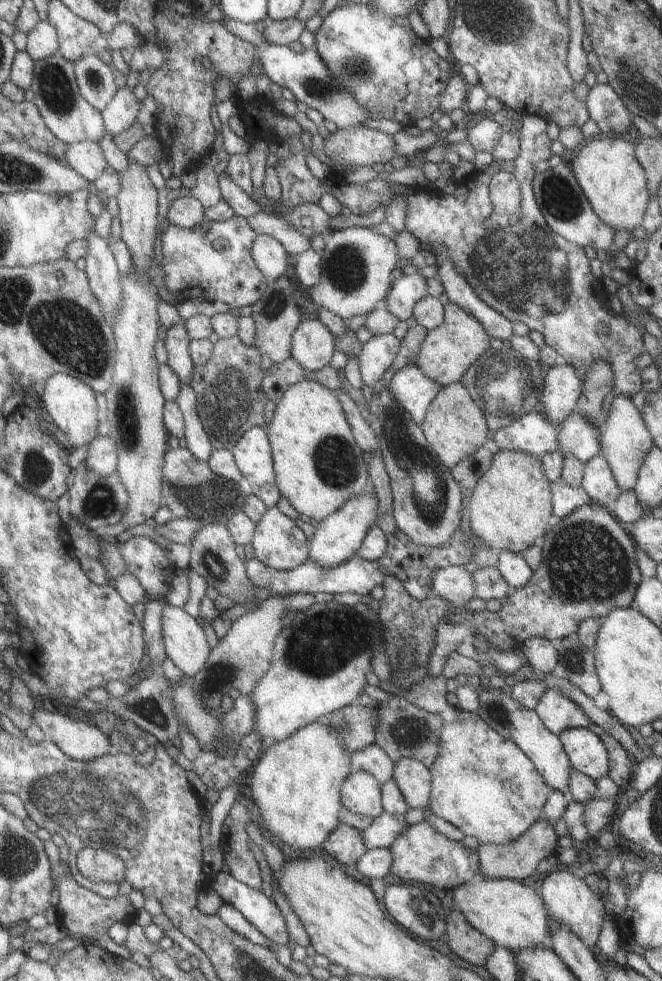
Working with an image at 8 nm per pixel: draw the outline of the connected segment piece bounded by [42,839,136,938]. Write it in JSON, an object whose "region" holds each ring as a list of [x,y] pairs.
{"region":[[[50,839],[43,843],[43,852],[49,862],[49,872],[51,872],[51,888],[57,888],[57,904],[55,904],[58,922],[68,932],[79,938],[95,938],[101,936],[107,929],[115,923],[131,924],[135,918],[135,908],[131,906],[127,896],[119,895],[111,898],[97,896],[91,890],[79,886],[74,880],[75,872],[71,864],[65,864],[58,858],[58,848]]]}

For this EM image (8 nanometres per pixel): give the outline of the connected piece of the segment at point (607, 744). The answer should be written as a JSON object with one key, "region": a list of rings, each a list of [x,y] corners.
{"region":[[[603,732],[599,737],[607,752],[609,771],[607,777],[618,787],[624,788],[631,779],[632,763],[627,752],[609,734]]]}

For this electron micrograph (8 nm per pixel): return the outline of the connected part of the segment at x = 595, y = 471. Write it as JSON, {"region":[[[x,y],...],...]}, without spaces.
{"region":[[[601,454],[589,458],[584,464],[582,476],[581,489],[590,501],[610,510],[620,490],[613,480],[605,458]]]}

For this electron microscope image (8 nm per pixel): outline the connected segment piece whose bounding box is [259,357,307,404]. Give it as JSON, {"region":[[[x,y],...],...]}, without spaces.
{"region":[[[285,358],[279,362],[272,363],[261,376],[259,390],[265,396],[265,402],[270,401],[273,404],[281,398],[281,394],[293,384],[306,379],[305,370],[295,364],[293,358]]]}

